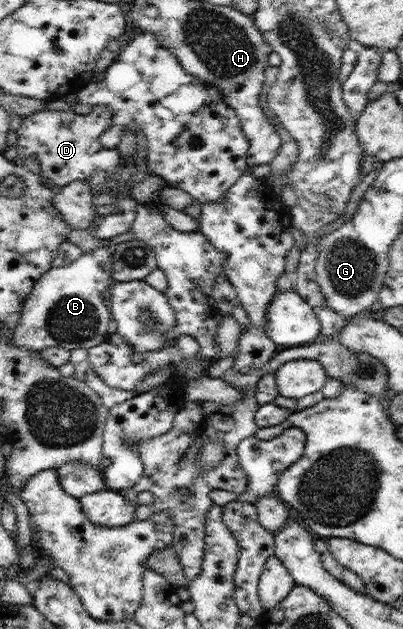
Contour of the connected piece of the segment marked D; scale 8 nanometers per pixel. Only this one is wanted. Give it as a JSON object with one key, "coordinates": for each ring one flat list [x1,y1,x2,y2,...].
{"coordinates":[[93,105,88,115,78,115,72,111,50,111,44,108,29,115,16,131,17,155,22,158,35,157,41,166,40,174,54,181,57,186,65,186,77,180,89,180,93,172,103,170,113,178,121,172,123,162,116,149,105,149,101,145,101,134,109,128,112,114,107,105]]}

